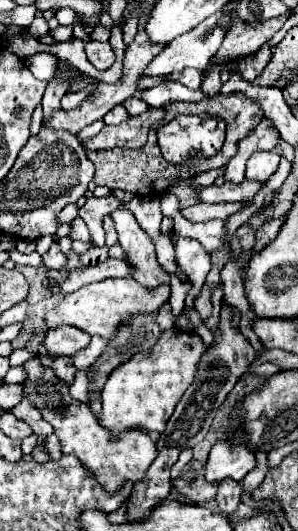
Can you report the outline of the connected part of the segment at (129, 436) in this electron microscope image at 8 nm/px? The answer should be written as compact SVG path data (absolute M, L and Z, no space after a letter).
M31 358L25 364L25 370L29 374L29 380L23 384L23 392L27 398L35 402L35 406L41 410L43 418L55 428L55 434L61 442L63 454L77 454L79 462L107 492L117 492L125 482L141 482L145 478L147 468L157 456L155 442L149 438L149 434L143 434L141 430L125 432L119 440L111 440L109 432L97 424L95 414L87 404L81 404L71 398L69 386L59 384L55 380L55 374L45 368L39 358Z

